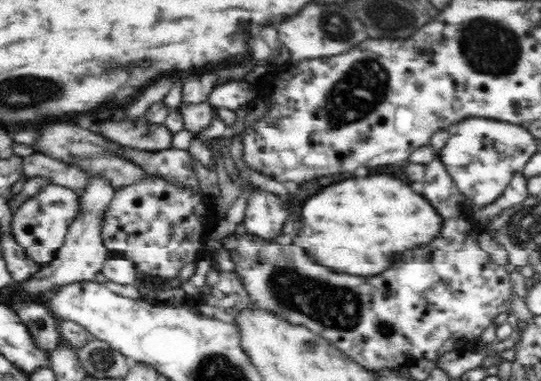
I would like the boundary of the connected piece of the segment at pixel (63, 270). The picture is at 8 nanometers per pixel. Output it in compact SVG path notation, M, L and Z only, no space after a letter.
M94 178L88 183L81 196L79 211L71 222L65 237L64 245L57 250L56 258L37 272L37 275L27 282L16 284L16 293L29 296L32 299L47 299L46 292L52 286L64 286L72 282L94 281L100 278L104 262L109 257L109 250L105 248L102 239L102 214L108 202L114 196L114 189L103 178Z

